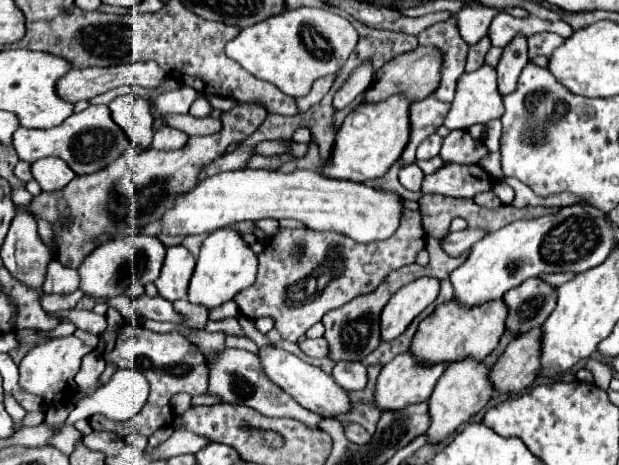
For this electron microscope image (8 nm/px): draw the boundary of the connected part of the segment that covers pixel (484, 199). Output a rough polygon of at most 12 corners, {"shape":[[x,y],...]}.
{"shape":[[491,191],[473,197],[481,207],[501,205],[499,197]]}

